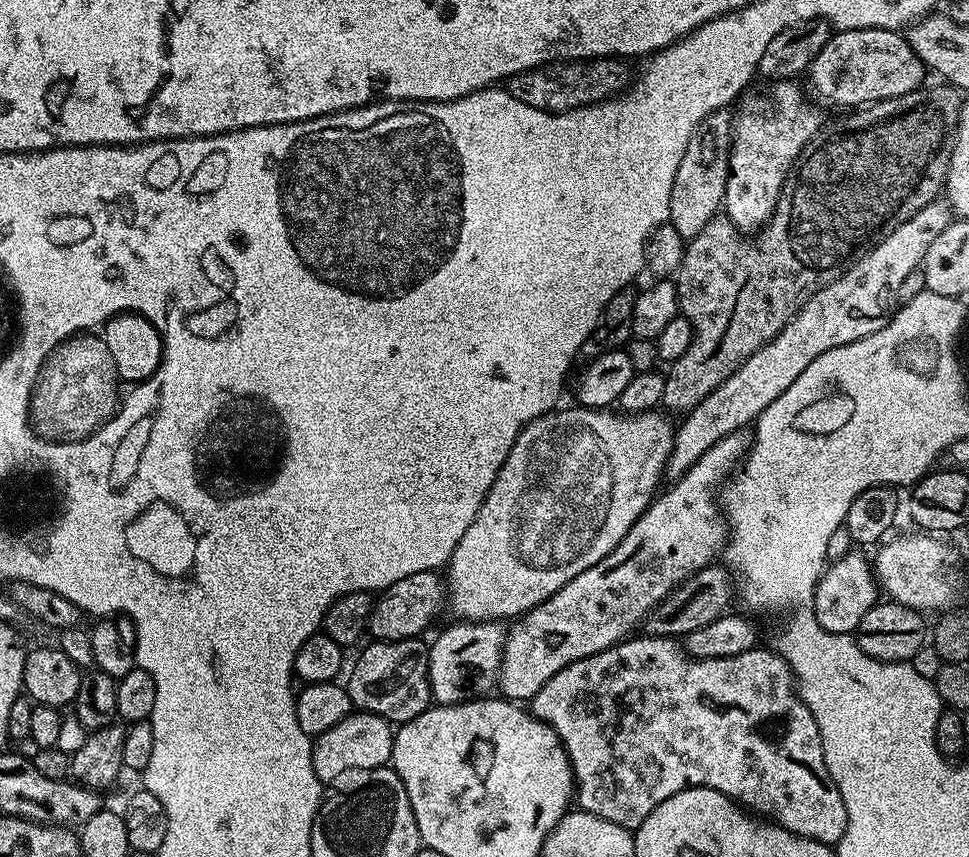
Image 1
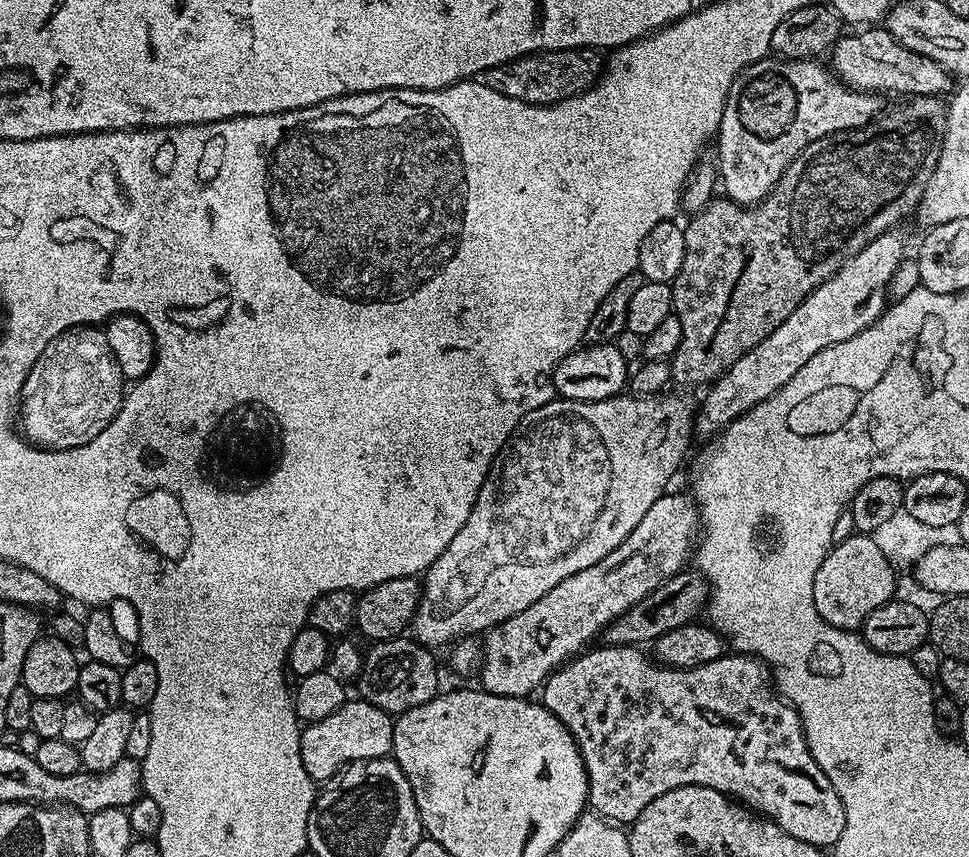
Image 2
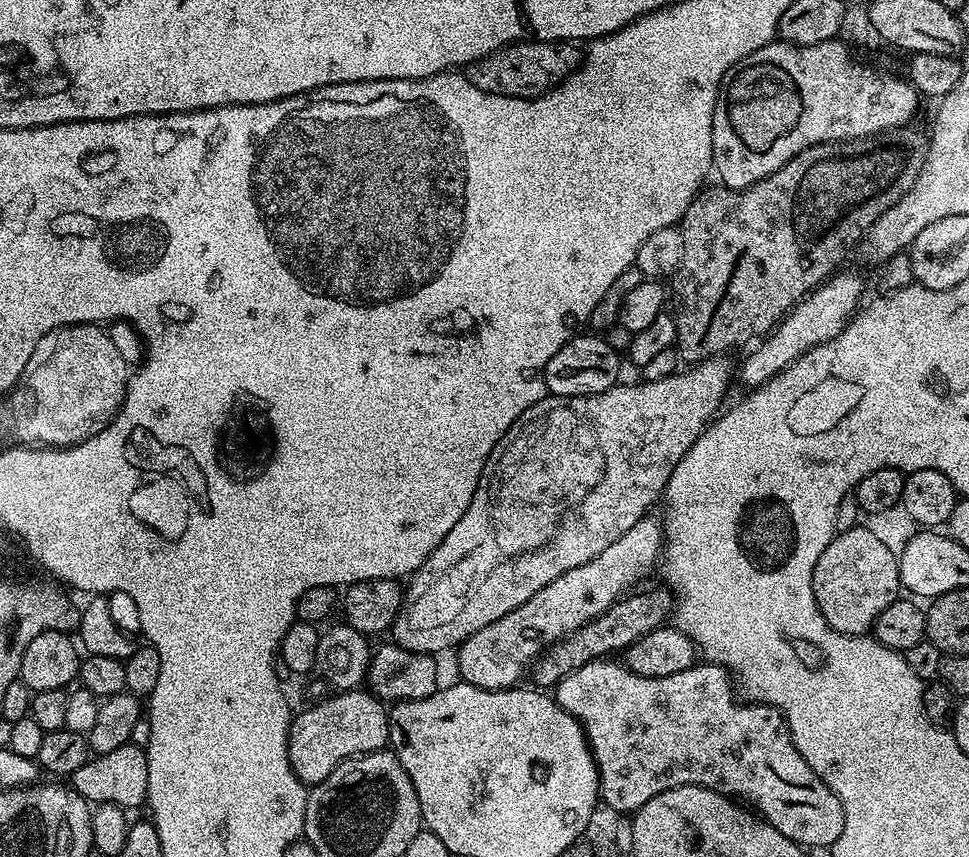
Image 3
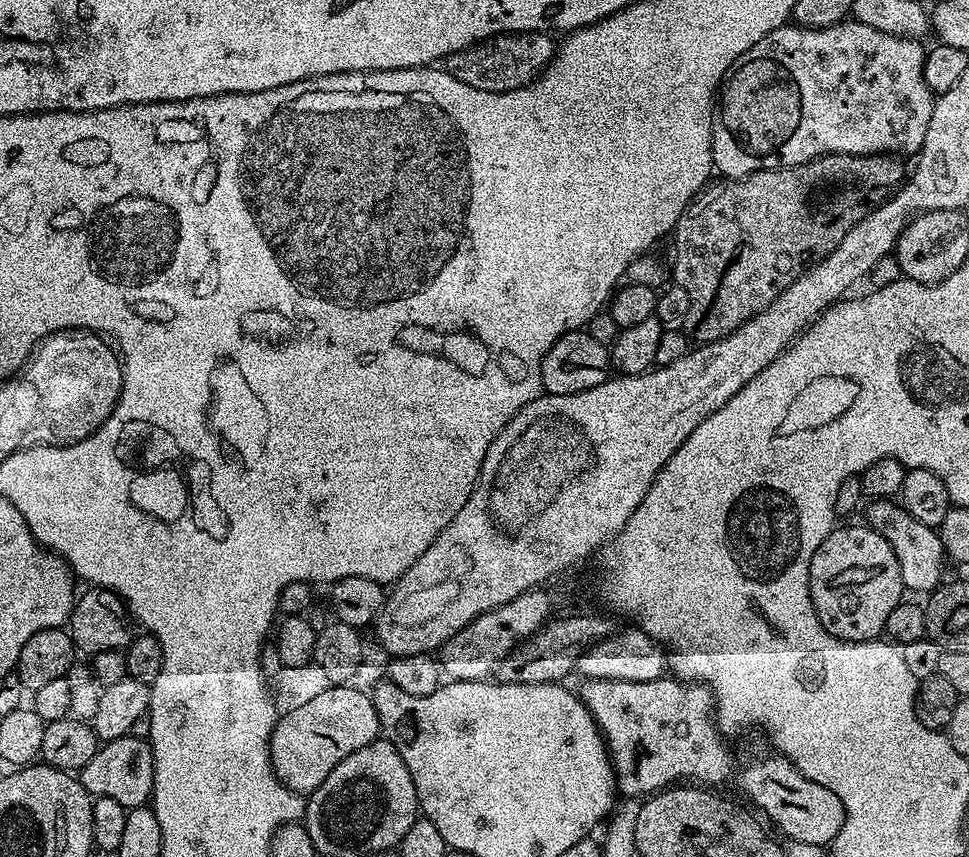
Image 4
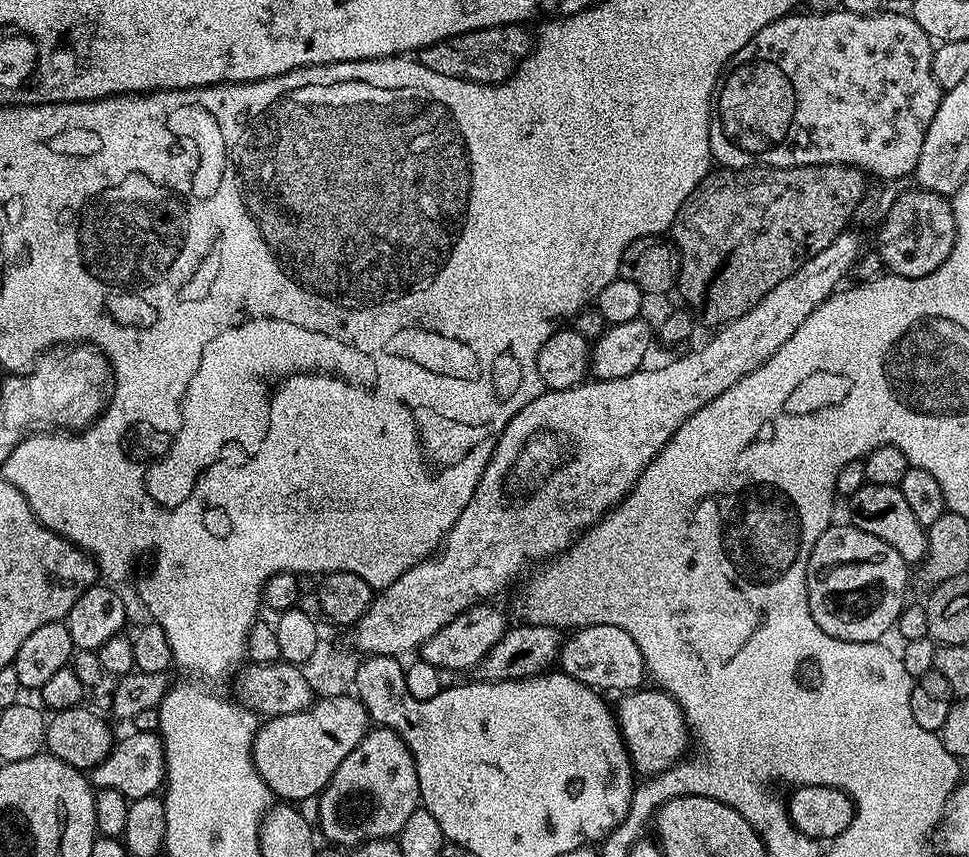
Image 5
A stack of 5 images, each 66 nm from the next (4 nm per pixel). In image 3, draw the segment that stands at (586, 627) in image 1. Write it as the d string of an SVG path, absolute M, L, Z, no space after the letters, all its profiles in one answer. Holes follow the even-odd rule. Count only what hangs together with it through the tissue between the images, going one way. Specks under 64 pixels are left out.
M649 514L638 522L634 522L634 526L630 526L630 530L626 534L622 534L622 538L618 538L618 542L610 542L610 546L606 546L606 550L602 550L602 554L598 554L590 562L582 562L582 566L574 566L574 570L566 570L566 574L562 574L562 578L554 578L554 582L550 582L550 586L542 586L542 590L538 590L538 594L534 594L534 598L530 598L530 602L522 602L522 606L518 606L518 610L510 610L510 614L506 614L506 618L498 618L498 622L490 622L490 626L482 626L482 630L478 630L478 634L470 634L470 638L466 638L455 653L455 655L457 654L456 664L460 667L459 679L463 683L473 684L491 692L497 692L499 688L517 687L523 681L520 679L523 676L525 679L530 666L539 660L542 652L547 652L553 644L557 644L562 638L574 634L574 630L586 626L594 618L598 618L598 614L611 608L629 590L635 589L637 587L635 584L655 564L657 567L662 556L664 533L661 521L657 517L655 520L654 517L655 515Z

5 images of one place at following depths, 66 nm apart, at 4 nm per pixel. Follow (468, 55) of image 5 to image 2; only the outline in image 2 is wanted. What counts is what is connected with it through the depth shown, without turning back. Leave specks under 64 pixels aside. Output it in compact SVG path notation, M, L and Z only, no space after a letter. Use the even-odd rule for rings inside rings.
M571 48L569 52L549 52L535 56L524 56L520 60L513 60L512 63L502 68L491 68L482 73L482 82L490 86L490 90L498 90L498 94L506 94L506 98L521 100L527 104L557 104L568 96L576 96L591 88L602 75L602 60L599 60L595 48Z

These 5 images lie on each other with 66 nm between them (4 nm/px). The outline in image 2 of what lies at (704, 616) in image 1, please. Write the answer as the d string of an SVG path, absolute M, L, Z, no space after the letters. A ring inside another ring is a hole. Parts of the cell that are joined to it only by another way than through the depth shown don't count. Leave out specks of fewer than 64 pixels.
M699 571L679 572L669 580L662 581L649 596L642 598L642 602L630 606L626 614L609 624L602 633L603 639L608 639L605 641L617 648L651 645L658 638L662 638L662 634L670 634L670 630L678 630L683 624L693 623L699 617L696 615L705 611L709 595L710 589Z

